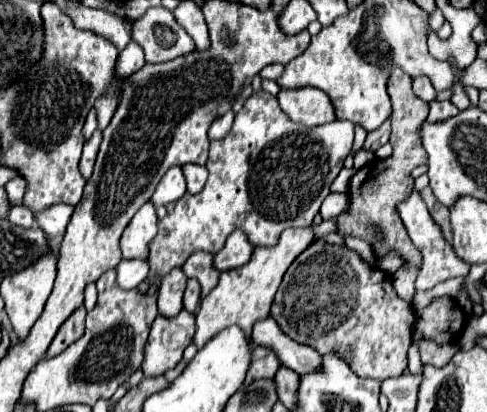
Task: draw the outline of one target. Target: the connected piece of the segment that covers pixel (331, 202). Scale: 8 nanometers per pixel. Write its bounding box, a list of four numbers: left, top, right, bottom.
[320,192,348,220]

